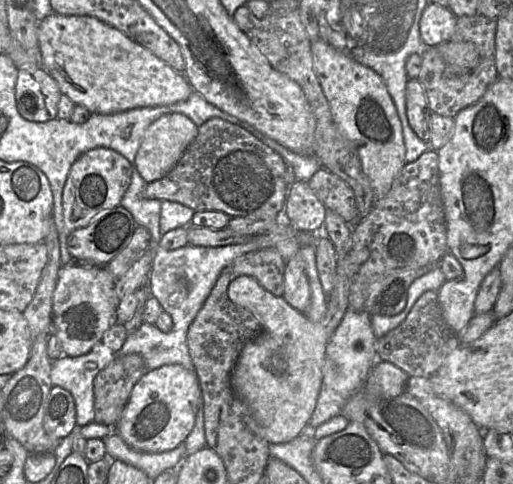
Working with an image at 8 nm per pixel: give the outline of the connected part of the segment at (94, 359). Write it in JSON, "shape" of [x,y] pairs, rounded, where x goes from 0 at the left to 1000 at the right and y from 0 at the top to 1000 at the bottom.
{"shape":[[[195,705],[166,733],[119,736],[101,746],[99,789],[142,818],[152,880],[183,872],[183,785],[224,738],[226,731]]]}

